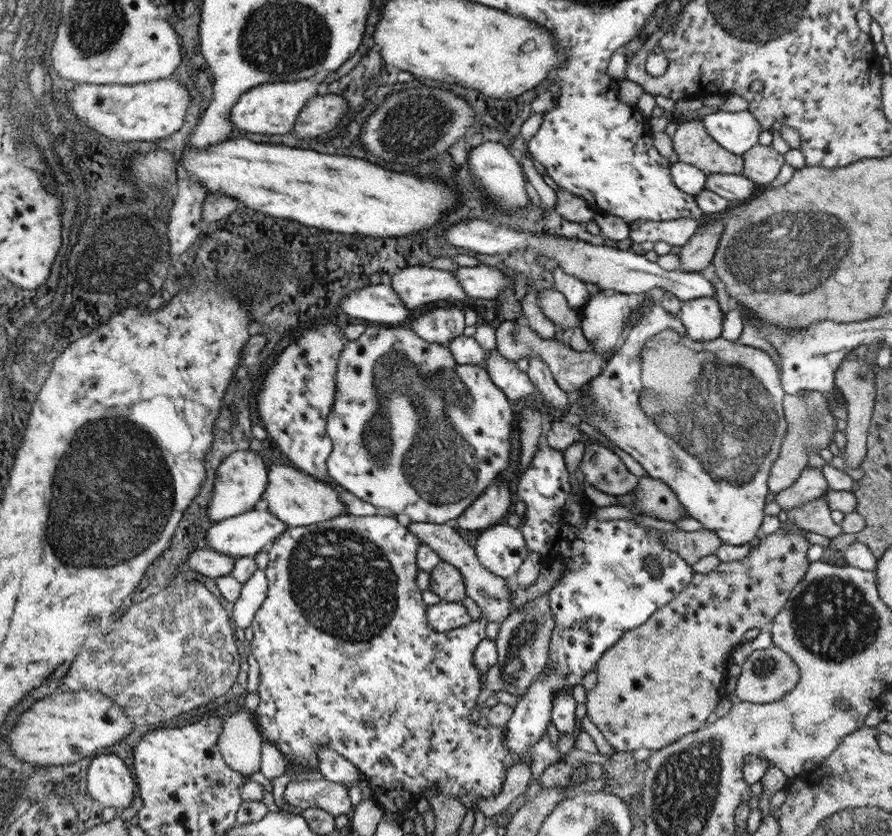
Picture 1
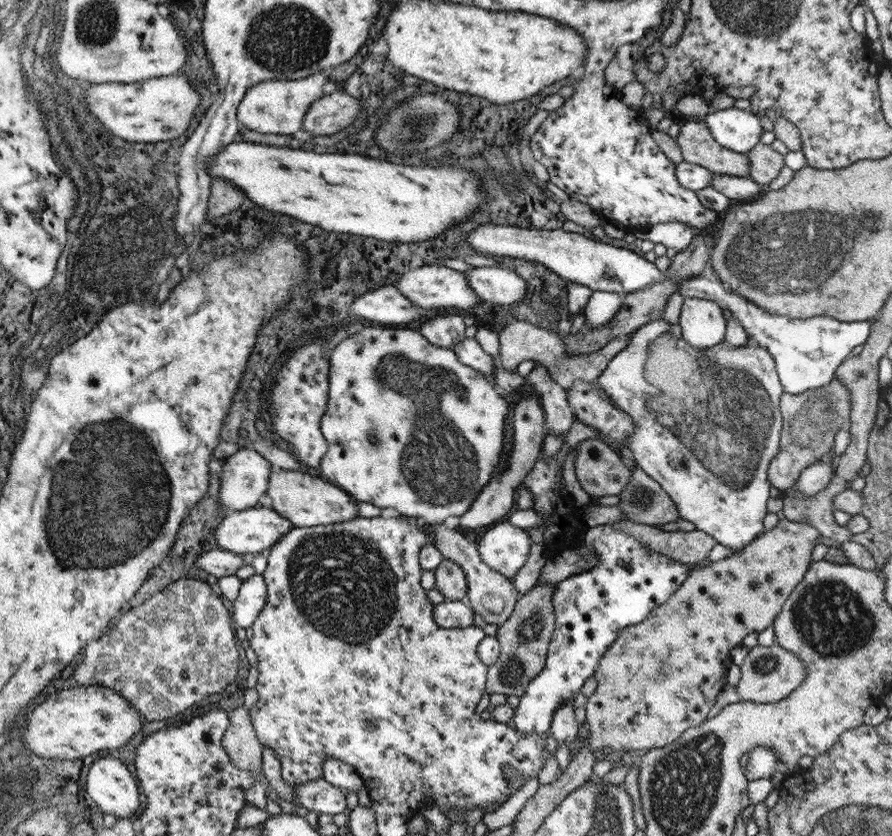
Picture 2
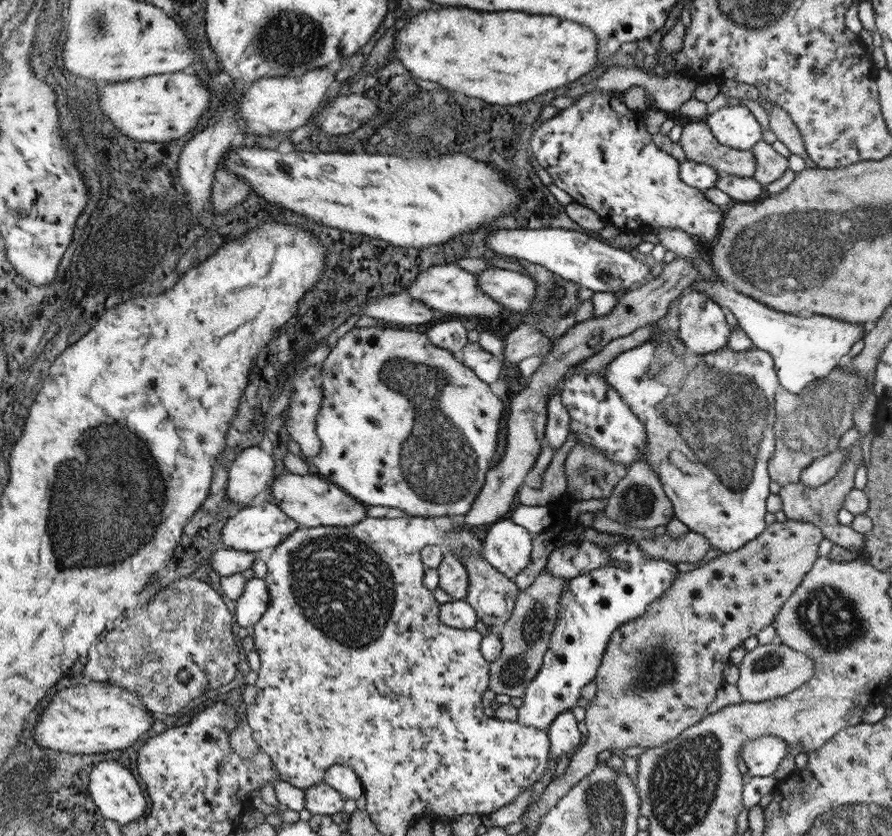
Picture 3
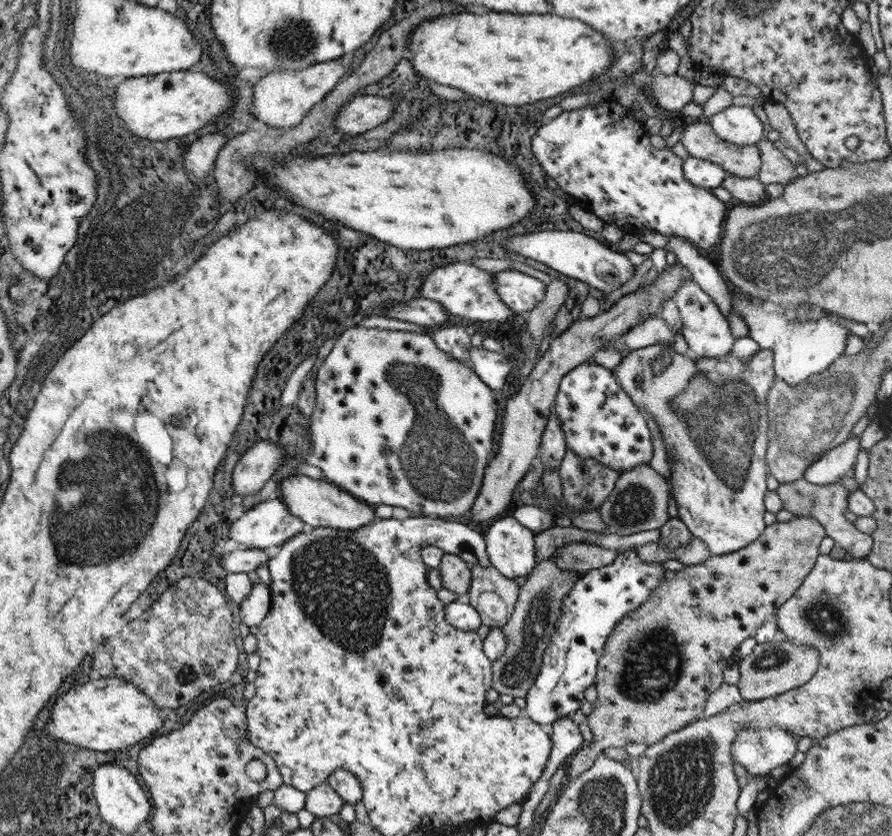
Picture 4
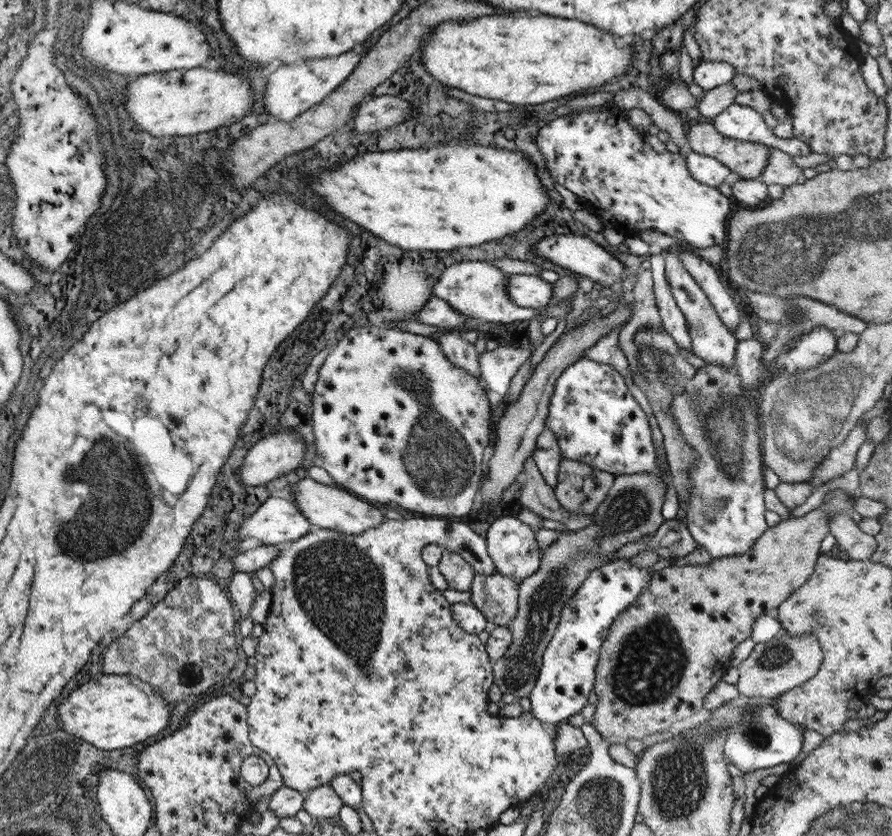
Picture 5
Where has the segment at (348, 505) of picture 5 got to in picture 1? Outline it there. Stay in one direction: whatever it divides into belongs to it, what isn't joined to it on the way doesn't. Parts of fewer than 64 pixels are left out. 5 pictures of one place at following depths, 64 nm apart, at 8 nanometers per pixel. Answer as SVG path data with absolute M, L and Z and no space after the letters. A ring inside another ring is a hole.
M265 464L265 474L267 474L267 486L261 498L267 502L267 512L271 512L277 520L281 520L287 528L313 526L317 522L327 522L337 516L347 516L335 488L319 484L313 478L301 474L299 470L293 470L291 466Z

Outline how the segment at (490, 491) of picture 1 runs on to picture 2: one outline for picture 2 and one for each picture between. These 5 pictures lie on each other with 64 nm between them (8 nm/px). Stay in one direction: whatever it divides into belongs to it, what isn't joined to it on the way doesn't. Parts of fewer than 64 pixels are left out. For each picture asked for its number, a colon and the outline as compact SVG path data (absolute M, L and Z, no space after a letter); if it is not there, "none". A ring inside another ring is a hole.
2: M535 394L533 396L525 396L517 402L517 406L513 408L513 416L511 416L511 428L513 428L513 448L511 448L511 454L507 458L507 470L497 474L497 476L491 476L489 484L483 486L483 490L477 494L477 498L473 500L471 508L459 518L459 530L467 532L467 530L479 530L483 526L493 526L493 524L499 524L501 520L505 520L513 510L515 510L515 504L513 504L513 490L519 490L519 486L523 484L523 478L527 476L527 472L533 472L533 466L535 462L539 460L541 456L541 444L545 440L545 412L543 408L539 406L541 404L541 398Z

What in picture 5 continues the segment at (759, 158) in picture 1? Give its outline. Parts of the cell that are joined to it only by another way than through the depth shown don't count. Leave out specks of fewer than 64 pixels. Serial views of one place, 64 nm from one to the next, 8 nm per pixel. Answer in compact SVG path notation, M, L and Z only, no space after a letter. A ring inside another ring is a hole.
M769 148L769 156L767 156L767 166L763 168L759 180L763 184L779 184L783 188L793 186L793 184L801 184L805 182L801 168L797 168L791 162L791 156L777 150L777 148Z

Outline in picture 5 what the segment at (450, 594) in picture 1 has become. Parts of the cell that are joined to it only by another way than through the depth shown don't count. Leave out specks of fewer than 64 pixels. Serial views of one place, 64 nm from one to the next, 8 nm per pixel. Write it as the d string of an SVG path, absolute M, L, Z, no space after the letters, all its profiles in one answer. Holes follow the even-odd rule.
M443 550L437 568L443 574L449 590L457 590L457 592L471 590L475 570L471 568L471 564L467 560L459 558L457 554L451 554L451 552Z

